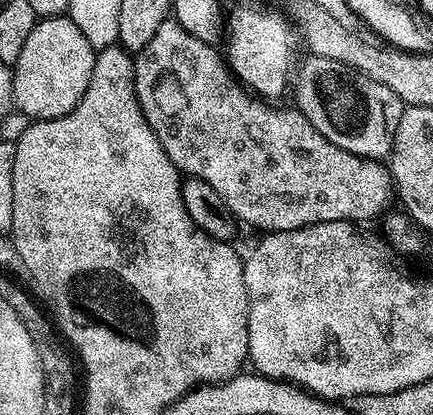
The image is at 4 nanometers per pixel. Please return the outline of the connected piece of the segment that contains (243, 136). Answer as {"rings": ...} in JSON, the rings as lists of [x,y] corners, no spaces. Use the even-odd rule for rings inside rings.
{"rings":[[[166,20],[150,36],[150,44],[134,58],[138,104],[181,175],[206,180],[237,223],[245,222],[259,232],[297,230],[319,222],[368,224],[364,222],[379,219],[389,209],[392,198],[394,202],[394,183],[391,169],[383,161],[363,158],[330,144],[301,110],[283,110],[276,106],[280,104],[257,96],[232,73],[225,55],[218,51],[216,46],[198,40],[198,36],[190,36],[174,20]]]}

